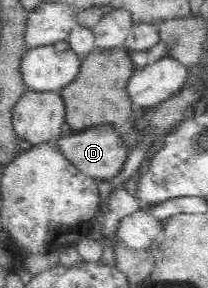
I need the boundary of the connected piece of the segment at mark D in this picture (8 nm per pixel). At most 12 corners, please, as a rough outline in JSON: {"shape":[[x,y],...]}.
{"shape":[[112,124],[61,137],[56,148],[82,174],[109,180],[130,153]]}

